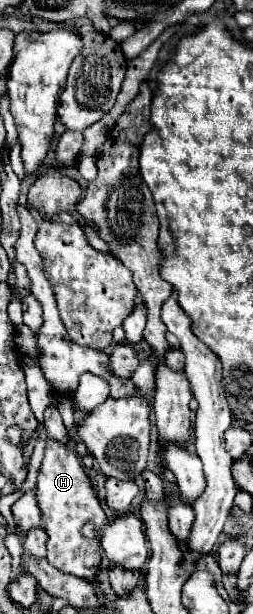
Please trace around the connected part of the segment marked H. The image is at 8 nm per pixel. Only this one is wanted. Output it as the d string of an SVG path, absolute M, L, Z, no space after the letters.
M51 441L47 445L37 477L37 503L49 537L47 561L63 573L93 581L101 573L101 543L95 535L103 535L109 519L81 461L67 445L61 445L57 441Z

